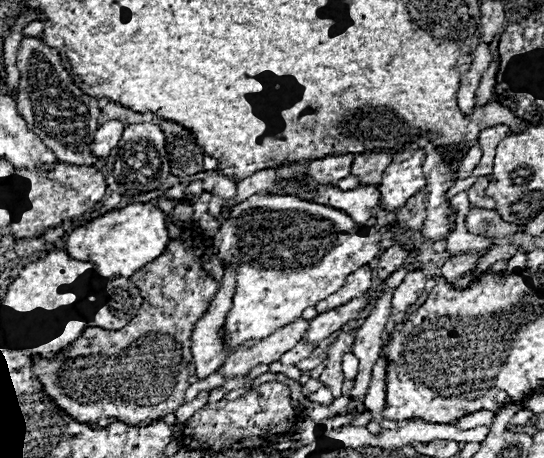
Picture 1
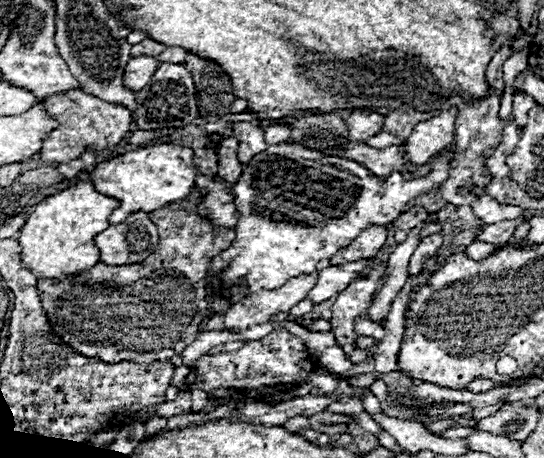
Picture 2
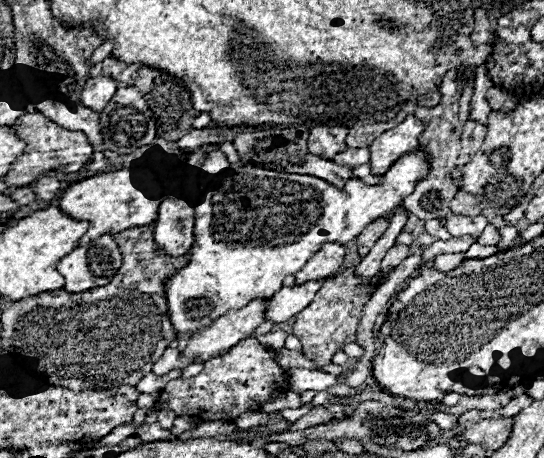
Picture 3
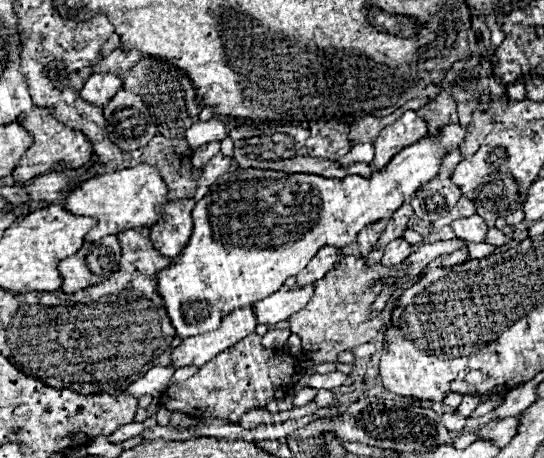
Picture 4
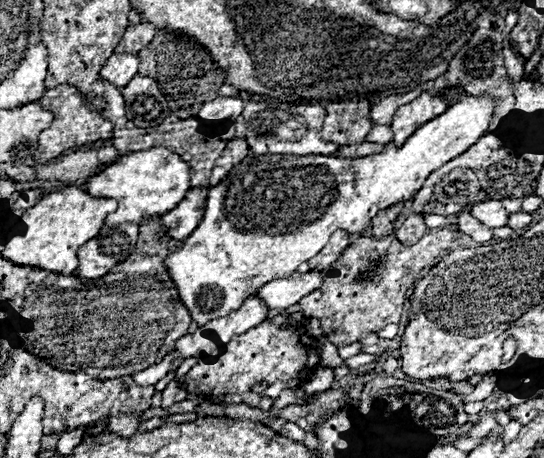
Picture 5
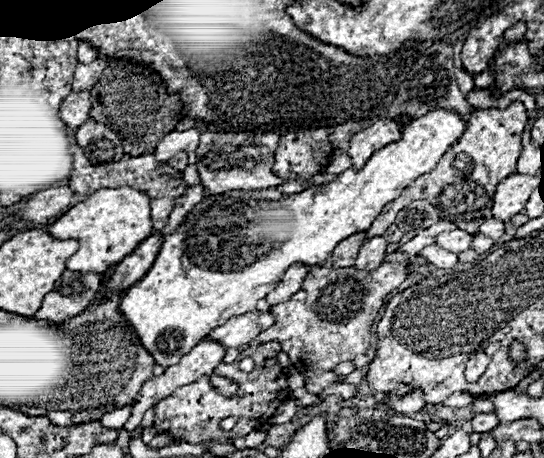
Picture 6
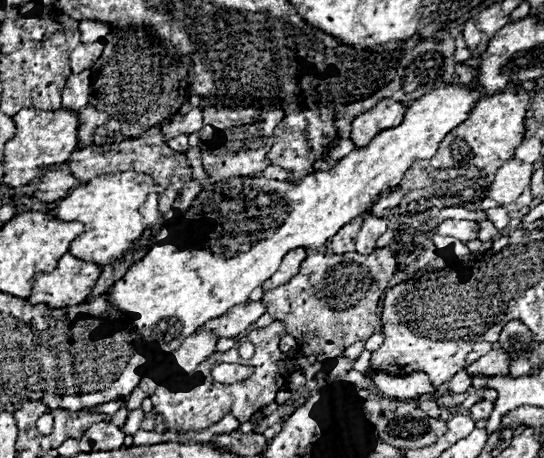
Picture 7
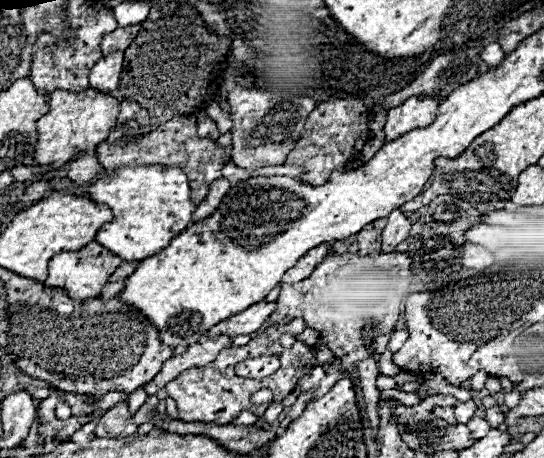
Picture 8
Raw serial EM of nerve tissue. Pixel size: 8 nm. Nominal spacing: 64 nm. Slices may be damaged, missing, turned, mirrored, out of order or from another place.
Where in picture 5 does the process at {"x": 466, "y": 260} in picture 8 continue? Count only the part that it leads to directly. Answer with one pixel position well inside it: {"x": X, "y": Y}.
{"x": 480, "y": 233}

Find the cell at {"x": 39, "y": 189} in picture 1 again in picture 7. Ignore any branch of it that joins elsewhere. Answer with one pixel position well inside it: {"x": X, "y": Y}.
{"x": 44, "y": 139}

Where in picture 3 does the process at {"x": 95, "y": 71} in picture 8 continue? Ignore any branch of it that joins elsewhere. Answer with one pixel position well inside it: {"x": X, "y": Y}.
{"x": 99, "y": 91}

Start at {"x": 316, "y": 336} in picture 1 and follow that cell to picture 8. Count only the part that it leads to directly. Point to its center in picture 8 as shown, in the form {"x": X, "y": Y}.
{"x": 245, "y": 324}

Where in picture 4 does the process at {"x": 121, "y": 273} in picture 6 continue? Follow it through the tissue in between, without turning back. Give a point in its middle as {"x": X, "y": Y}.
{"x": 172, "y": 234}

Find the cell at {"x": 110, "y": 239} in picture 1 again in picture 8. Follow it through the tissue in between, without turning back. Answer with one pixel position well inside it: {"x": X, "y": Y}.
{"x": 152, "y": 207}

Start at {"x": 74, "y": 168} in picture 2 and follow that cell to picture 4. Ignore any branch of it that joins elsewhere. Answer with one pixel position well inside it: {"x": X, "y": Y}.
{"x": 17, "y": 195}

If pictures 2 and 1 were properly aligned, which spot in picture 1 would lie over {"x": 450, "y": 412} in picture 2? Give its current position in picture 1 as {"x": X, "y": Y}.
{"x": 447, "y": 446}

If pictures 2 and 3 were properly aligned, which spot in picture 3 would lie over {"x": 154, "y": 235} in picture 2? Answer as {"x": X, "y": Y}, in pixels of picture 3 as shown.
{"x": 117, "y": 259}

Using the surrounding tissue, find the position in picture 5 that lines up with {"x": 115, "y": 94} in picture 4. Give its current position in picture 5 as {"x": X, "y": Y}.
{"x": 131, "y": 78}

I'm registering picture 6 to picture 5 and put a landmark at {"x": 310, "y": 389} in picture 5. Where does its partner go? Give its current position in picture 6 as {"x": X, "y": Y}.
{"x": 277, "y": 423}

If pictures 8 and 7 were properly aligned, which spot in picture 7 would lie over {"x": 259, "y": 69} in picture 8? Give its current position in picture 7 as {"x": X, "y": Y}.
{"x": 227, "y": 75}

